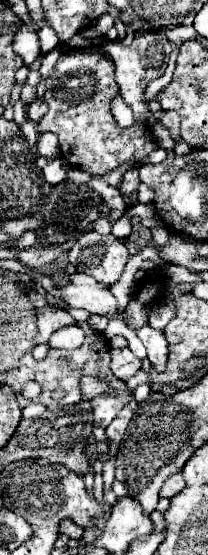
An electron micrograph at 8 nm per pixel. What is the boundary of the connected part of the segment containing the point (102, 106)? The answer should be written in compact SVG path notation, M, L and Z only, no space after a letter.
M68 49L60 55L58 63L50 71L46 79L46 93L44 101L48 103L48 113L38 121L40 133L54 133L60 141L62 157L76 169L82 169L94 177L108 175L110 171L116 171L122 165L138 167L158 145L154 143L152 131L144 123L134 123L132 127L120 127L110 111L112 101L118 97L118 85L114 81L114 63L110 57L96 49Z

